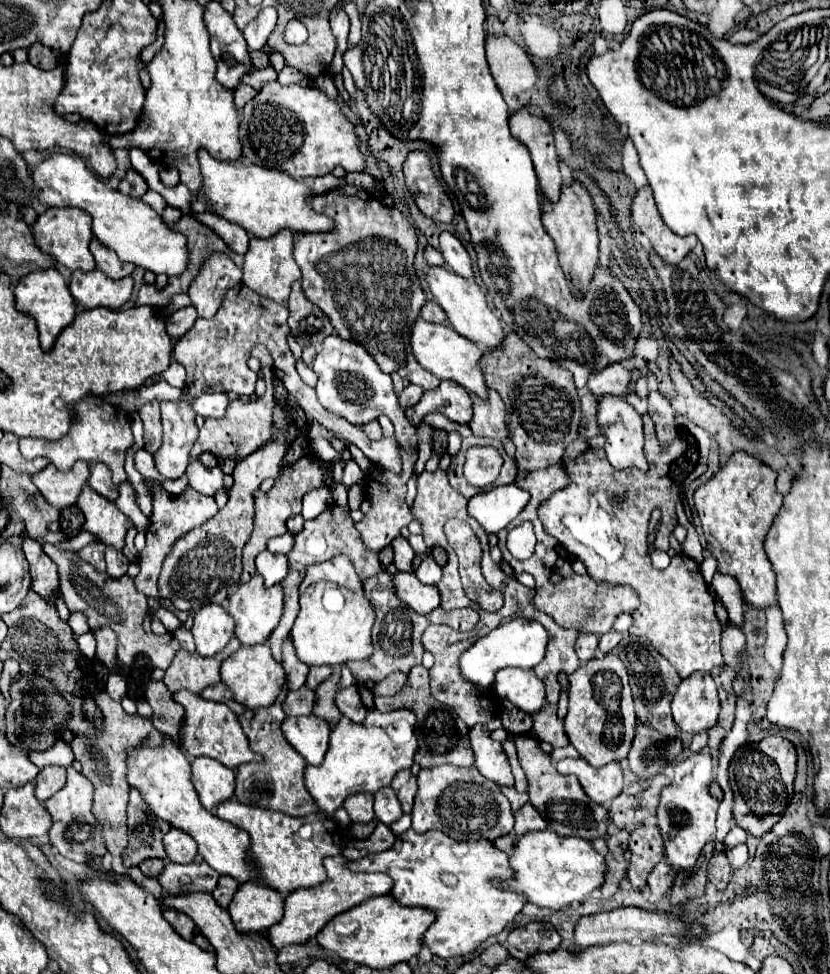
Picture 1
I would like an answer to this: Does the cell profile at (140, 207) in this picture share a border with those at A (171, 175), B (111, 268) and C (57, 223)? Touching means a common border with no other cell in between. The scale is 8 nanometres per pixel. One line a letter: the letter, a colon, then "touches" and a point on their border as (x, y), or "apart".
A: apart
B: touches (114, 252)
C: touches (80, 209)

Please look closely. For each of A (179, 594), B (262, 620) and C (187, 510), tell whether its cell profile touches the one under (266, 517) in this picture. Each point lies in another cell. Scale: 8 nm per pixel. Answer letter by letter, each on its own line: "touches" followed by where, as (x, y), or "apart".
A: touches (249, 535)
B: touches (248, 580)
C: apart

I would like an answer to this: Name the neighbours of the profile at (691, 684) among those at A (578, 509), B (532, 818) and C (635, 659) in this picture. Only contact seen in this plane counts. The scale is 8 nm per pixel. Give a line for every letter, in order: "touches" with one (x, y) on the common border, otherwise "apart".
A: touches (696, 672)
B: apart
C: touches (671, 709)

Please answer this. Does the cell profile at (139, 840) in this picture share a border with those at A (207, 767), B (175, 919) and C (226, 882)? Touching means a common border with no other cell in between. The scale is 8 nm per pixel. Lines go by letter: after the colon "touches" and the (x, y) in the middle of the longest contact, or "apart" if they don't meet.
A: apart
B: apart
C: apart

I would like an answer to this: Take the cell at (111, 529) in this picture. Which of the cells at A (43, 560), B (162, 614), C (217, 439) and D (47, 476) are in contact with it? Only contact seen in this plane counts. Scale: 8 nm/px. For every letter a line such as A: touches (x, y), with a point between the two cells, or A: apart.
A: apart
B: apart
C: apart
D: touches (79, 494)

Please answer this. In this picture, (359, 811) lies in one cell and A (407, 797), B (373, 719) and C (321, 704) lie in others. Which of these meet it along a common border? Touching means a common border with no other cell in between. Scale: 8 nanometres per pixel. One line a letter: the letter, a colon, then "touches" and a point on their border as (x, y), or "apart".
A: apart
B: touches (355, 793)
C: apart

